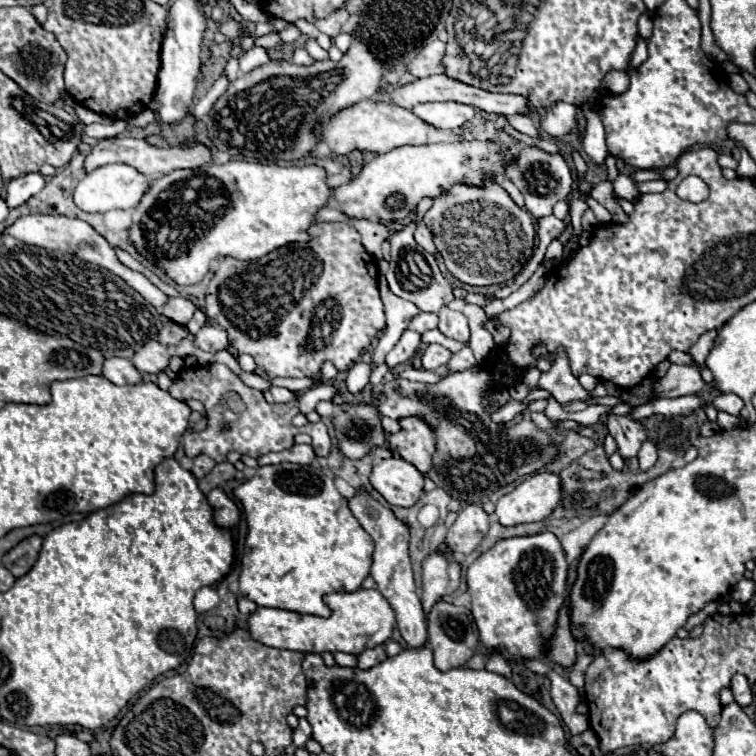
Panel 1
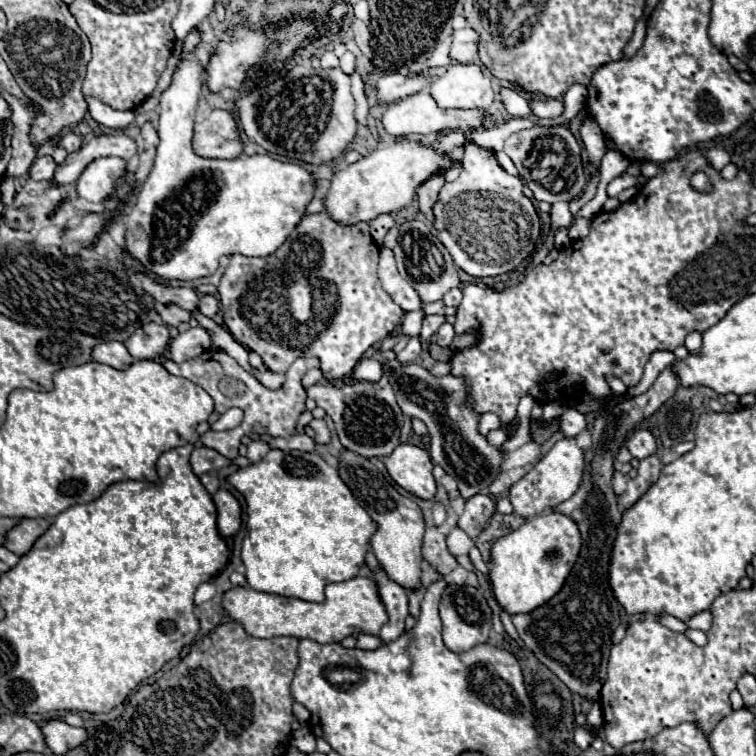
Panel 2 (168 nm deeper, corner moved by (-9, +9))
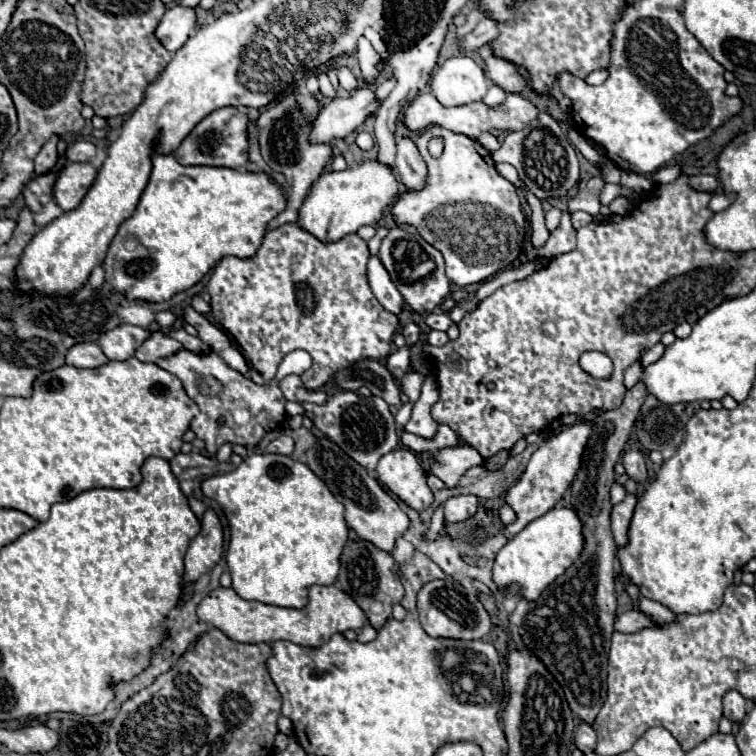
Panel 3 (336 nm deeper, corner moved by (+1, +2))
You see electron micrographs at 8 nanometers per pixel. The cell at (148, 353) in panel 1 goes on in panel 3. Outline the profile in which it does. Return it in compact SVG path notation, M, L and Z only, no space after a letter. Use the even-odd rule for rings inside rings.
M117 325L115 329L101 333L101 337L97 339L97 345L109 359L125 361L125 359L133 357L137 345L141 345L141 341L145 341L145 337L149 337L149 331L143 327Z

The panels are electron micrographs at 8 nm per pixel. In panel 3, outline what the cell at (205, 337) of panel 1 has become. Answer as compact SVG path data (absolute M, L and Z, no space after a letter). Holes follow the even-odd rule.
M151 331L151 335L137 347L135 357L139 361L155 363L161 357L169 357L169 355L177 353L177 349L181 349L179 341L175 341L173 337L169 337L163 331Z

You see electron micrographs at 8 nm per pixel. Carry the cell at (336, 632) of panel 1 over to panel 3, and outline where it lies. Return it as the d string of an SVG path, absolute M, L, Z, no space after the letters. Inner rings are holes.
M313 585L309 589L309 603L303 609L285 609L285 607L265 605L259 601L245 601L237 597L233 589L217 587L197 605L197 615L201 621L221 629L233 641L273 643L279 639L287 639L295 645L305 645L305 647L321 647L331 639L333 633L343 633L347 629L359 631L367 623L367 617L361 611L361 607L337 585L327 585L327 587Z

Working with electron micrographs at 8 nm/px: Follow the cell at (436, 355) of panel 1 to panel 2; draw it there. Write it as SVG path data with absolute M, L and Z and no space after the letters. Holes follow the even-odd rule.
M443 324L443 326L437 330L437 344L439 344L441 348L447 348L447 346L451 344L453 336L455 336L453 326L451 326L451 324Z

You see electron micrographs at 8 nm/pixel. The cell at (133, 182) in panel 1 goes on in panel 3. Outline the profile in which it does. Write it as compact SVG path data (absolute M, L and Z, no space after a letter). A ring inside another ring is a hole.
M69 161L57 173L57 179L53 185L55 203L63 211L75 209L81 203L81 199L85 197L85 193L89 191L95 177L97 177L97 169L93 169L89 163L71 163Z

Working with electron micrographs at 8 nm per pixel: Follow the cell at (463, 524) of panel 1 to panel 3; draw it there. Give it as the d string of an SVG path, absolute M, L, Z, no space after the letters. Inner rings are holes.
M457 495L451 497L443 503L443 511L445 511L445 519L447 521L465 521L471 515L475 515L477 511L477 497L475 495Z

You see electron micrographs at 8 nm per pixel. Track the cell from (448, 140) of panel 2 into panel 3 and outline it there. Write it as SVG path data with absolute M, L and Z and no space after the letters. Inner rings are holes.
M401 137L397 141L397 161L395 161L395 173L399 175L401 183L407 189L421 189L425 185L427 177L427 165L419 155L419 149L409 137Z

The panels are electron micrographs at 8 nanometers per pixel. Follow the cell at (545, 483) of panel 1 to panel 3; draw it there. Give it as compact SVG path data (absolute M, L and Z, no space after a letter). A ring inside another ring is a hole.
M581 419L571 427L565 427L561 431L557 431L555 435L551 435L551 439L547 439L531 457L525 473L521 475L521 479L509 489L507 493L507 503L515 509L517 513L517 521L507 525L507 531L511 535L517 535L527 523L531 523L533 519L541 517L543 513L547 513L549 509L555 507L555 503L563 497L563 493L569 489L571 481L575 479L579 467L581 467L581 455L583 449L587 445L587 439L591 435L591 421Z

